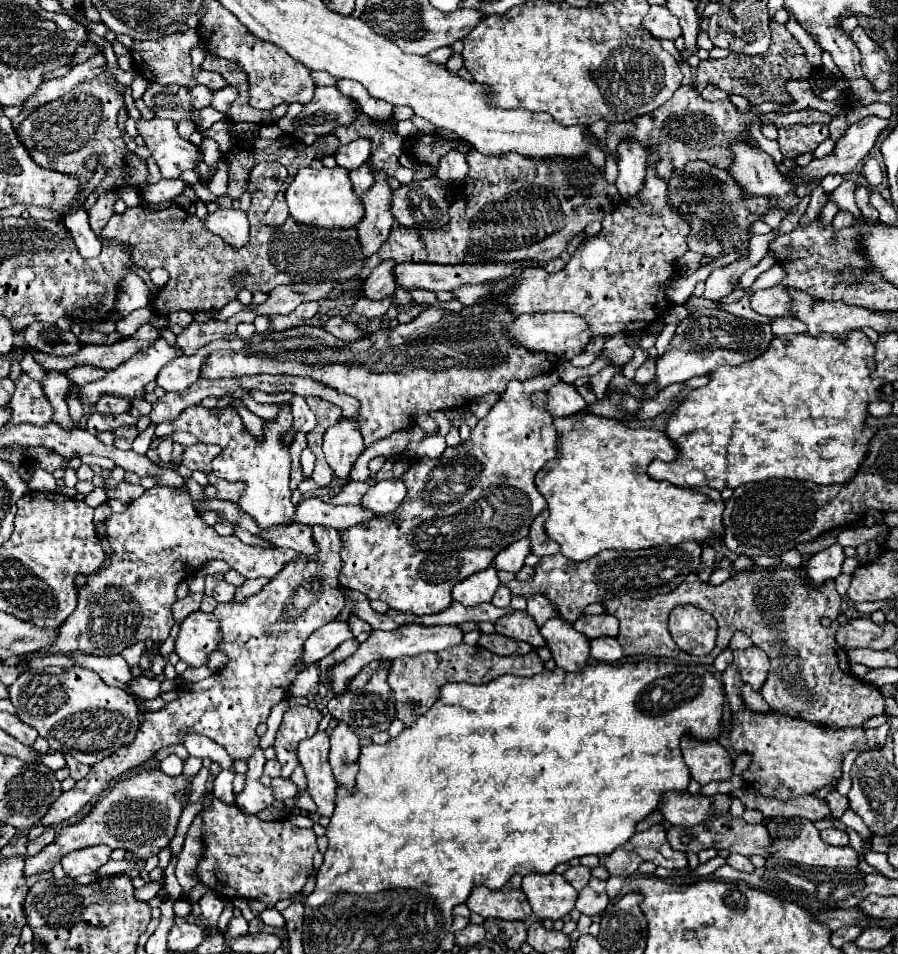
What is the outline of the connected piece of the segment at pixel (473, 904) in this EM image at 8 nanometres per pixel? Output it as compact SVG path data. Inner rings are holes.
M521 876L509 880L501 890L487 890L477 886L465 902L471 912L483 918L501 920L527 920L531 916L531 906L521 890Z

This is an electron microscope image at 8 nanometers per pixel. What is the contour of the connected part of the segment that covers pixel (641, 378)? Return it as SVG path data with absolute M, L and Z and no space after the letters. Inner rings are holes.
M647 360L635 374L635 382L639 384L647 384L655 378L655 360Z

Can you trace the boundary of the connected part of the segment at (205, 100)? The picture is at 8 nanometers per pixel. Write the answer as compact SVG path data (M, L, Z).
M201 84L193 86L193 88L189 90L189 94L191 94L191 102L193 102L193 106L195 106L197 110L207 108L207 106L211 104L211 98L213 98L213 92L211 92L209 88L201 86Z

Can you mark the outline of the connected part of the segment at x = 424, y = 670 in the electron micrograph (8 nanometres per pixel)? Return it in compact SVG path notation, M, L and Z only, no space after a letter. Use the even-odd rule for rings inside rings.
M459 644L451 650L443 652L431 652L431 654L419 654L419 656L403 656L395 658L391 672L389 672L389 686L395 694L395 708L397 718L403 720L407 726L415 724L419 716L427 714L427 710L437 702L441 686L449 682L469 682L469 684L485 684L491 682L497 676L503 674L515 674L515 676L533 676L545 670L545 662L531 650L525 658L525 666L515 666L515 656L495 656L481 646L467 646Z

